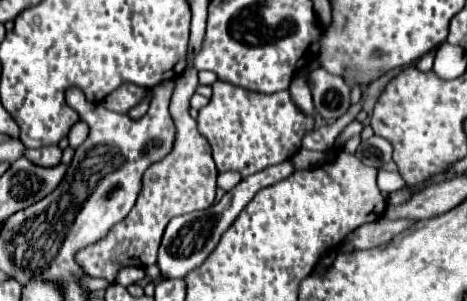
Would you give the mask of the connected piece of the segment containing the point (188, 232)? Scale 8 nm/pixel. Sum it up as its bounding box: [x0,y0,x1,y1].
[158,160,294,278]

